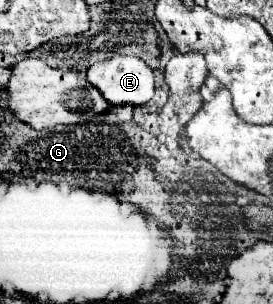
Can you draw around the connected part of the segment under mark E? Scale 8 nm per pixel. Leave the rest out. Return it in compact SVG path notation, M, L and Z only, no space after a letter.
M116 54L106 62L98 62L88 68L88 82L100 90L104 100L112 106L144 106L154 96L154 74L152 68L136 56Z

